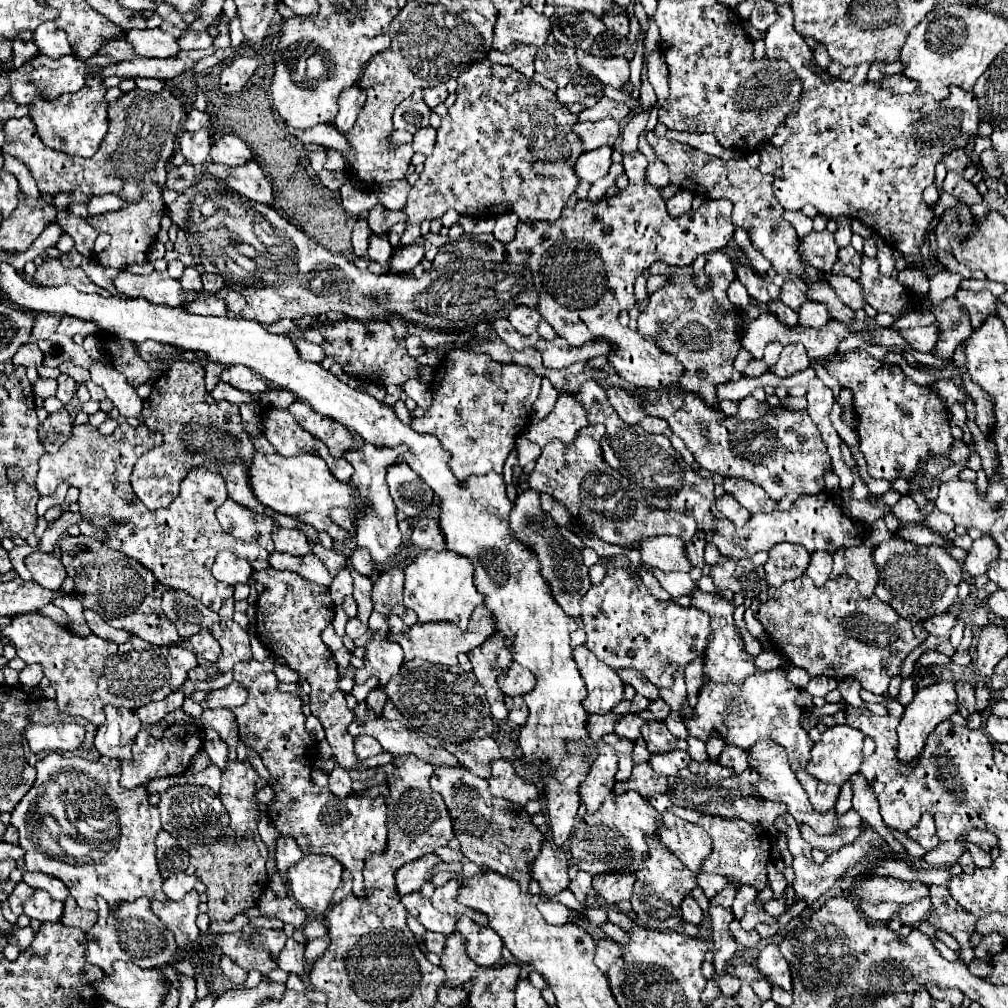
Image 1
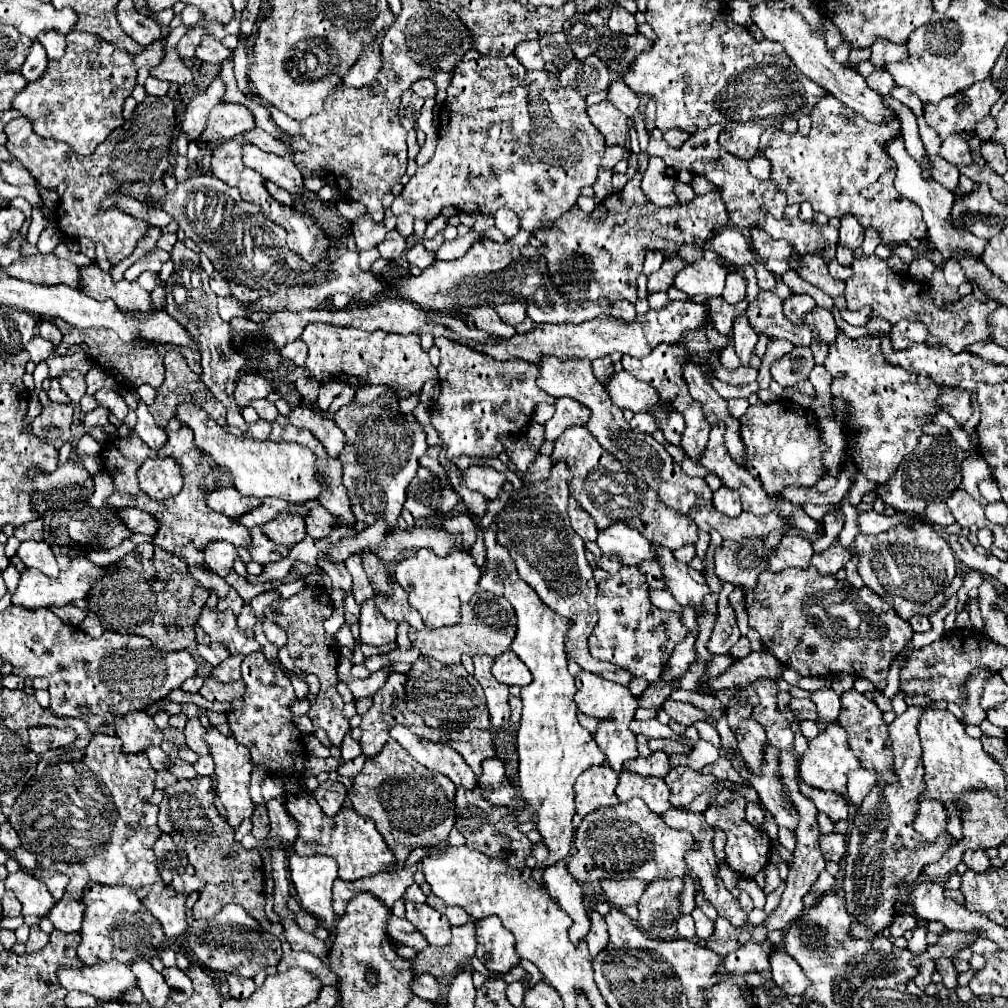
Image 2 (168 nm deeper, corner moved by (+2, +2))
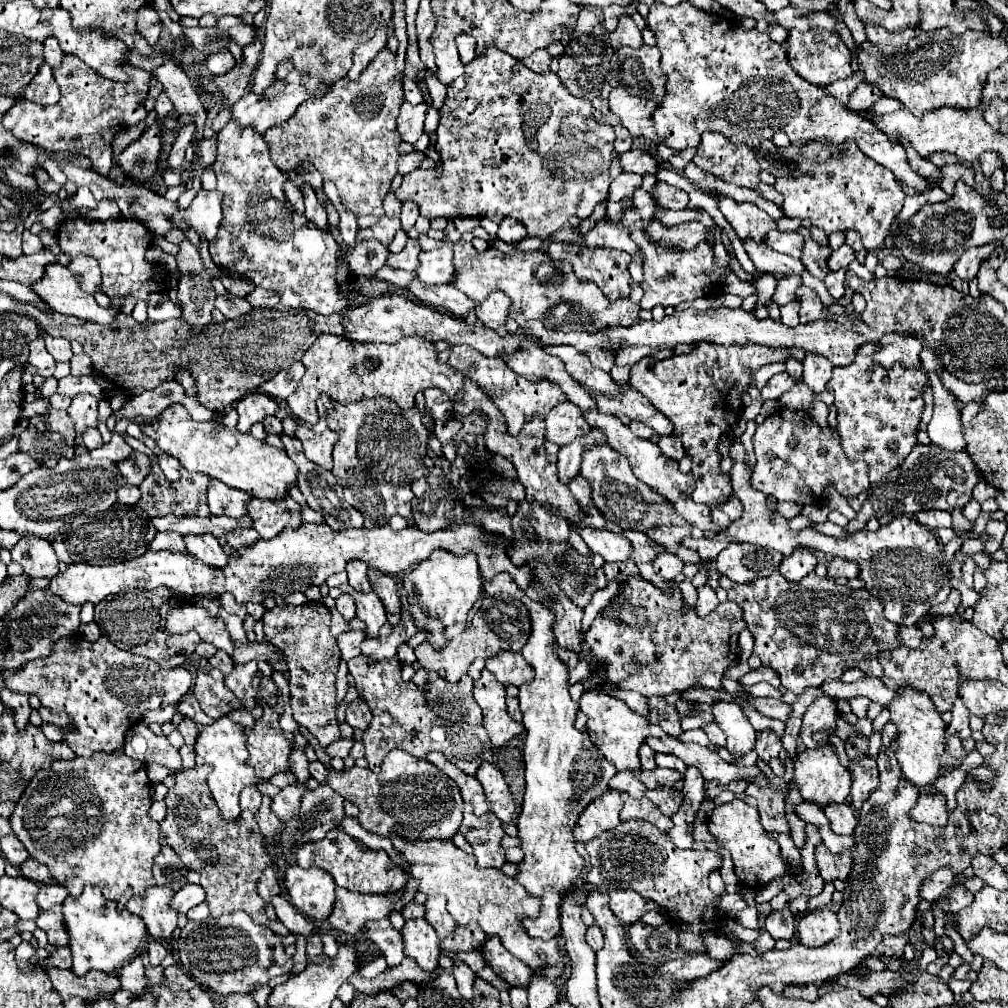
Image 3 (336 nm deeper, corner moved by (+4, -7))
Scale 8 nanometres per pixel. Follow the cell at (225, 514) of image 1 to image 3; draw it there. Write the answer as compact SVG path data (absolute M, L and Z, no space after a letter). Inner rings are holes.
M216 479L208 487L208 507L212 515L226 515L240 519L246 515L248 501L250 495L246 495L244 491L234 491L232 487L218 483Z

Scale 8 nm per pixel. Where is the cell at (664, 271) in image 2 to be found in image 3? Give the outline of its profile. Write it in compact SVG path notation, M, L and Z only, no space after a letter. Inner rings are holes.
M634 231L632 239L638 243L642 253L646 255L644 261L644 297L640 301L642 309L652 309L656 305L662 307L676 307L684 301L692 301L704 295L712 295L720 291L720 283L724 277L724 269L714 267L714 251L708 243L700 243L694 247L694 251L682 251L682 253L672 253L670 249L664 249L652 241L646 241L644 231Z

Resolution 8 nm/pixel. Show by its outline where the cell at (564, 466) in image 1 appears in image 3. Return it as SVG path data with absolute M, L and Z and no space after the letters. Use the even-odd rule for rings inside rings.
M590 445L582 453L582 465L580 465L580 475L590 483L592 489L592 501L600 515L606 521L612 521L620 525L624 531L642 531L646 533L652 541L656 541L664 551L678 555L684 563L702 563L698 553L682 545L684 537L690 537L690 523L686 523L680 515L674 515L674 509L670 509L670 503L662 499L660 495L654 495L650 487L642 485L634 473L630 471L630 465L626 463L626 457L618 455L614 449L606 445Z

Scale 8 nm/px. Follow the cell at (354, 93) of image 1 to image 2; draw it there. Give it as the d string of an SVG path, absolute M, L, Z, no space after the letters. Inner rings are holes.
M372 42L372 46L368 46L368 50L364 50L364 54L360 54L360 62L356 62L356 66L352 66L352 70L348 70L348 74L344 76L344 84L354 86L354 88L368 86L372 82L372 78L378 74L380 64L382 64L380 46L378 46L378 42Z

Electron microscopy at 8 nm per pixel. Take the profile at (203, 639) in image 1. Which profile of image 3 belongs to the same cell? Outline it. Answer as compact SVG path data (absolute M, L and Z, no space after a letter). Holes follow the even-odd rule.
M216 651L216 655L212 655L208 661L210 661L212 667L220 669L224 675L228 675L234 669L234 661L224 651Z

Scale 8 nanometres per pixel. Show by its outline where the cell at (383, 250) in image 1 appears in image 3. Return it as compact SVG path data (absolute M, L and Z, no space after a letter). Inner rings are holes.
M414 239L406 241L406 247L400 253L388 253L386 265L392 269L404 269L404 271L414 271L418 265L418 253L420 245Z

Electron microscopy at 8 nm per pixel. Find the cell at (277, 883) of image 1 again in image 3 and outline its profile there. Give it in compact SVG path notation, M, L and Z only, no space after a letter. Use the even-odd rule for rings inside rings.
M296 935L296 952L293 956L294 967L292 970L292 975L298 975L302 972L308 965L306 956L306 938L303 935Z

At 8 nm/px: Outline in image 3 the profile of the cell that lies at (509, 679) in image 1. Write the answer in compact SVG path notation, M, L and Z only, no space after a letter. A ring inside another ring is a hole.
M502 651L502 653L498 653L486 661L486 669L504 687L508 687L508 685L522 687L522 685L528 685L532 679L530 665L524 661L524 657L520 653Z

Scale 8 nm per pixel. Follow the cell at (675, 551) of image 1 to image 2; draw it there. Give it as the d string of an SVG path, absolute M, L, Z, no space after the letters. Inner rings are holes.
M614 522L608 530L602 530L596 544L604 556L612 558L616 554L622 566L636 566L642 560L656 560L650 542L638 530L628 528L622 522Z

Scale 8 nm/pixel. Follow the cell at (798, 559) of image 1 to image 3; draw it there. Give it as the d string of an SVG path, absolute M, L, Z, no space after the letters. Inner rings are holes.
M798 547L798 549L794 549L792 555L782 559L780 573L790 581L798 581L798 579L804 579L810 571L814 571L816 563L818 561L812 551L808 551L806 547Z

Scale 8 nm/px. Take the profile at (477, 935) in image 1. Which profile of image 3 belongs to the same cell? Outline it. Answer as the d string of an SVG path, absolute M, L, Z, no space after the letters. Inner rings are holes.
M496 935L488 937L486 943L480 947L486 965L502 977L512 987L528 987L528 981L532 977L532 969L522 963L518 957L514 957L510 951L506 951Z

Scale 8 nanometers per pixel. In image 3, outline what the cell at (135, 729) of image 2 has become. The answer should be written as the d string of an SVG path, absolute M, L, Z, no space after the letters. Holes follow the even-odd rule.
M136 723L130 731L126 731L124 753L142 763L164 765L170 771L178 771L182 767L180 755L168 739L164 735L154 735L144 723Z

